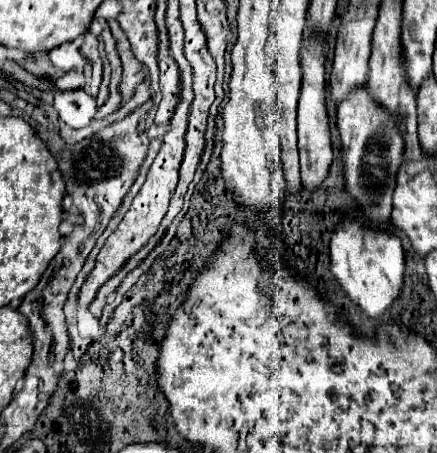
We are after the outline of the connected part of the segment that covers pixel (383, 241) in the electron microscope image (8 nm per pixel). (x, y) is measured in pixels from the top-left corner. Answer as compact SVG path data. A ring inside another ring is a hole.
M344 220L330 240L330 274L368 318L380 318L400 296L404 282L404 252L400 238L362 226L358 220Z

